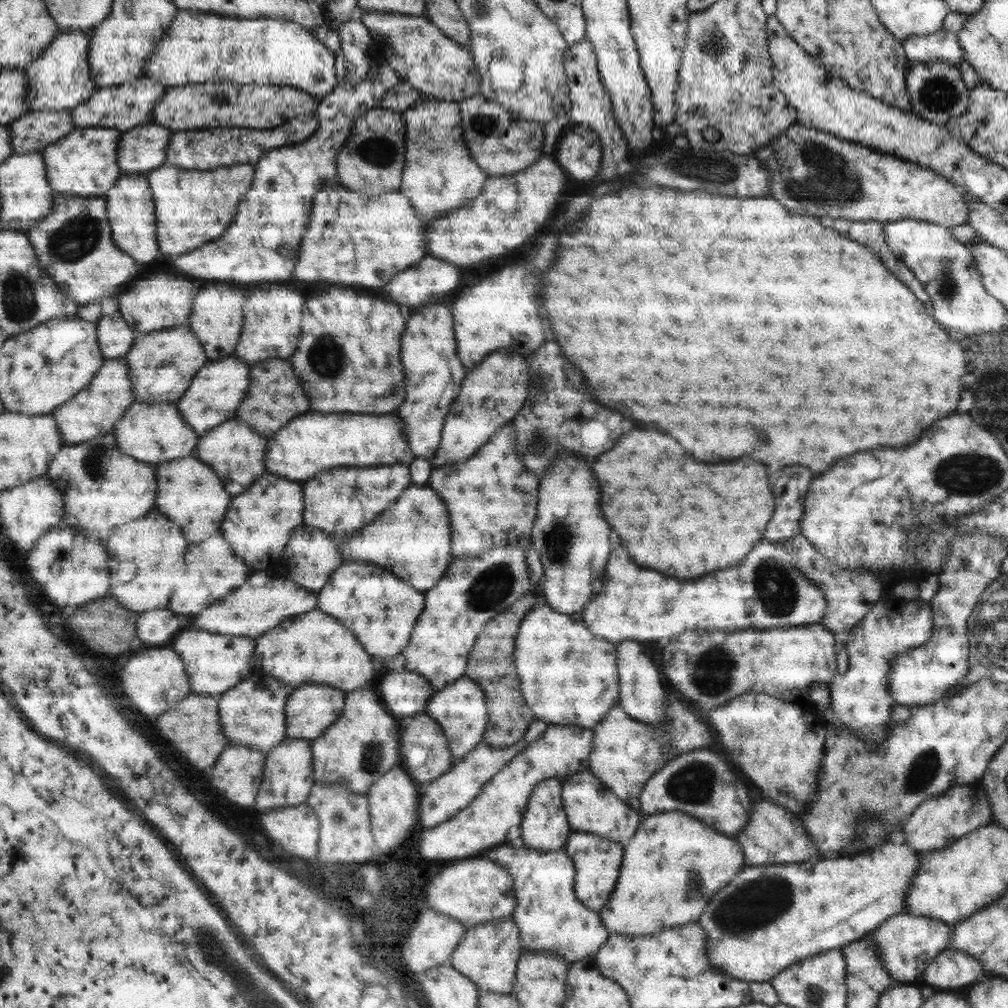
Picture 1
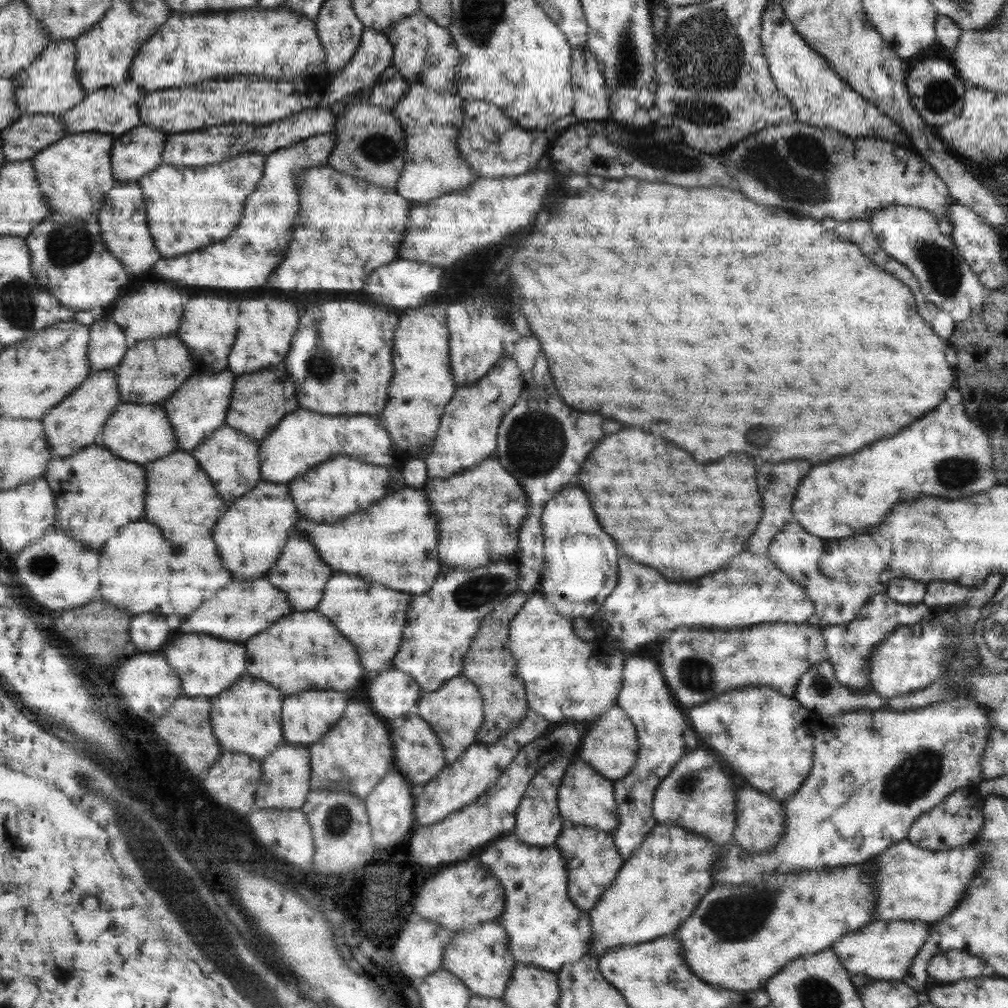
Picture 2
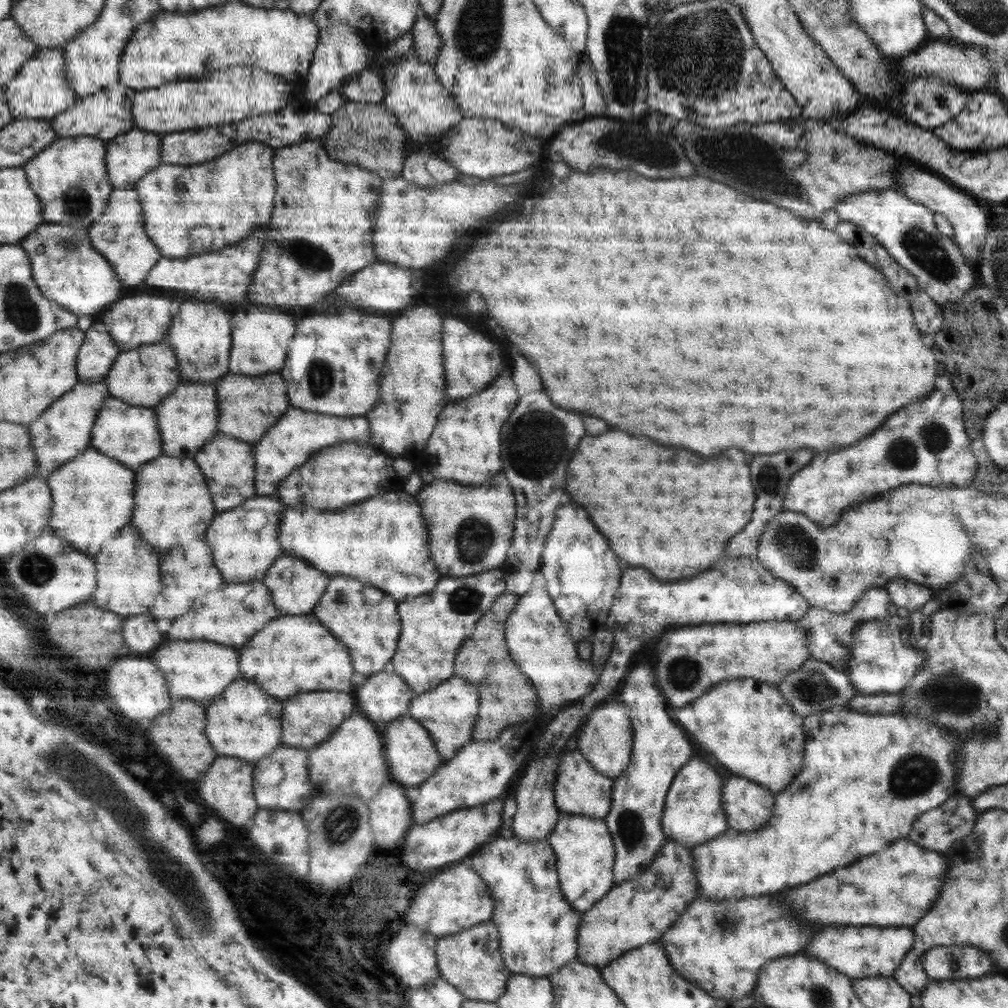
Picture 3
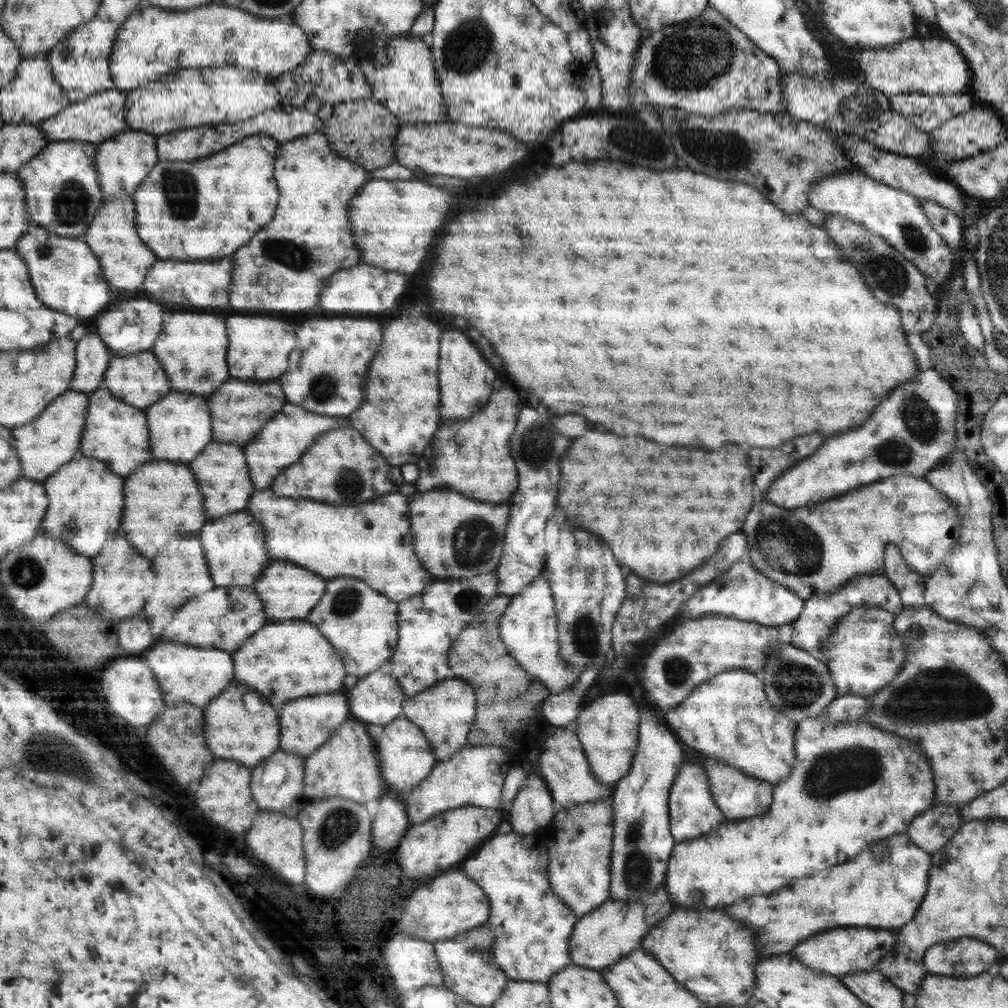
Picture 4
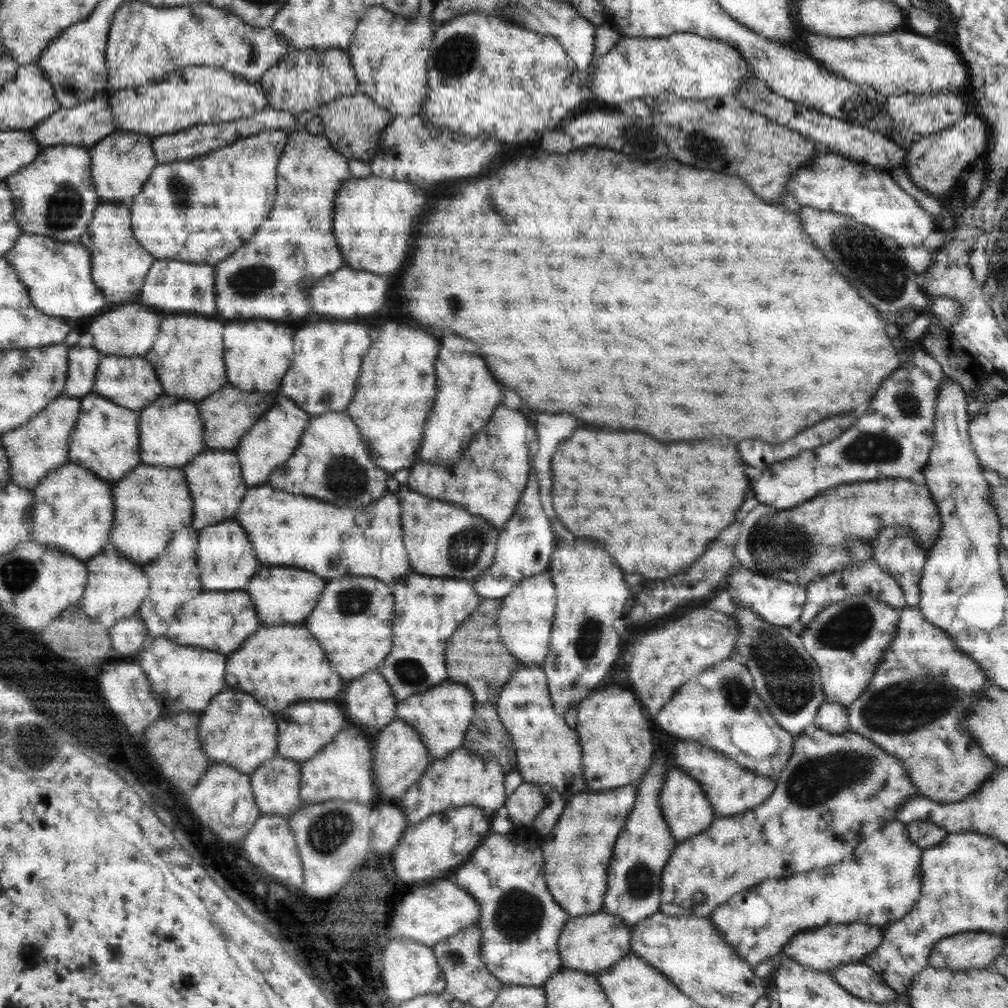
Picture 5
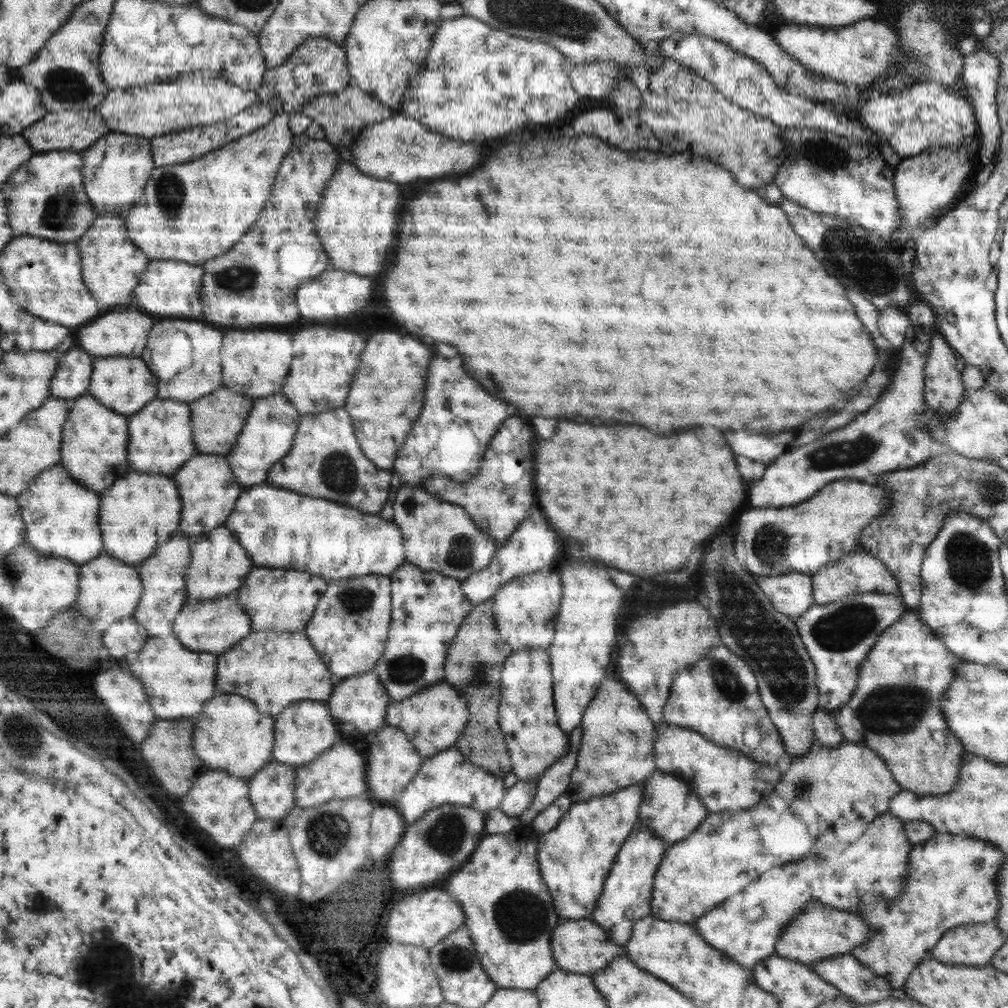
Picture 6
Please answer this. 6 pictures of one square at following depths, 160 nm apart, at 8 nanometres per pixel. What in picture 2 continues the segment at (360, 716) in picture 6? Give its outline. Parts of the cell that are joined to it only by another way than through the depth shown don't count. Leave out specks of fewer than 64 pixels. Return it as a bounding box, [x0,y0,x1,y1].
[365,668,421,724]

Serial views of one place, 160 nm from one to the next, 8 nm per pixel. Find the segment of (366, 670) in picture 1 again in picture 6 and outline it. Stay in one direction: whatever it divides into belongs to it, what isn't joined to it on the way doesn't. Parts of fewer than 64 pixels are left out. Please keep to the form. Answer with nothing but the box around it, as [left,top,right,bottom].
[216,632,331,716]

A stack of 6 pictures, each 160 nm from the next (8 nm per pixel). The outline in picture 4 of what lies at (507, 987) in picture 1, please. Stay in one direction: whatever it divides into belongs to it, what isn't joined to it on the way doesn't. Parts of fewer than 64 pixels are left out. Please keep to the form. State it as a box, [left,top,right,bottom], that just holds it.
[432,926,506,1007]

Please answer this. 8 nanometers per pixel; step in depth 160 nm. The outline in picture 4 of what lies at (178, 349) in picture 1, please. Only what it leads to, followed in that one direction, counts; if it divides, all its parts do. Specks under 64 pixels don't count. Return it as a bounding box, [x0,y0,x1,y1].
[102,350,171,410]

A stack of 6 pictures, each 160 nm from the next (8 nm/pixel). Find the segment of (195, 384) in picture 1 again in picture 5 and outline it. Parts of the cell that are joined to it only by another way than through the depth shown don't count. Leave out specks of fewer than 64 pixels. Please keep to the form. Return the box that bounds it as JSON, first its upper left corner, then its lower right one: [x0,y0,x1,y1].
[137,394,205,468]

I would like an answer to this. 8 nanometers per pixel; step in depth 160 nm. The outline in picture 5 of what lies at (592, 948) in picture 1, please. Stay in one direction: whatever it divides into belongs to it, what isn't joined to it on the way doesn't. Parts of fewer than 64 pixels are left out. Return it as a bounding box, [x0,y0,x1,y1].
[455,826,570,987]

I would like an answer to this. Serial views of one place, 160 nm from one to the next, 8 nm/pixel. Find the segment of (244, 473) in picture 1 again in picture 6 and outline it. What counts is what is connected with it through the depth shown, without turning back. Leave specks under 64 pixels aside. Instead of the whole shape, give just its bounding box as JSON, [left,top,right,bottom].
[171,452,241,542]

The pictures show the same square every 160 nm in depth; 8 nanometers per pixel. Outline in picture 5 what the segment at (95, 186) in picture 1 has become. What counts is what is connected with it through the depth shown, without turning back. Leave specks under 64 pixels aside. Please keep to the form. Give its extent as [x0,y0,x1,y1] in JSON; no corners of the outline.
[3,145,100,241]

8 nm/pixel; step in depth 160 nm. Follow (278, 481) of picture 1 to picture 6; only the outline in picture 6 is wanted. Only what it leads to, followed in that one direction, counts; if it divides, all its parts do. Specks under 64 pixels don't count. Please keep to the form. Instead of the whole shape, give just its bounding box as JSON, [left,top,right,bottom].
[187,528,253,600]

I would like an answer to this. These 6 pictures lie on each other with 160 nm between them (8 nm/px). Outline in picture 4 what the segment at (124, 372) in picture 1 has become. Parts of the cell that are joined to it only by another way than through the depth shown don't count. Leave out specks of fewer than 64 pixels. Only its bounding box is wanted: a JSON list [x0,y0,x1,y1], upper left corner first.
[10,388,88,483]

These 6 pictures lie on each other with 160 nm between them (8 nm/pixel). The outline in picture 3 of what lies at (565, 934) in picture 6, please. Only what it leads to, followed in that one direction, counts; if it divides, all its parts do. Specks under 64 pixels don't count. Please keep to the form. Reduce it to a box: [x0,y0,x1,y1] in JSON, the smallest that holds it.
[576,841,697,968]

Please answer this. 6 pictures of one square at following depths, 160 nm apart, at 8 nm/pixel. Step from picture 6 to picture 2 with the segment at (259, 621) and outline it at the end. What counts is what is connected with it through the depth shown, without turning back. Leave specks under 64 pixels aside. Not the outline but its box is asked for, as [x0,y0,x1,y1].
[266,528,332,612]

